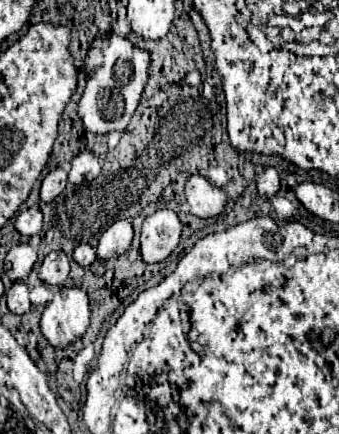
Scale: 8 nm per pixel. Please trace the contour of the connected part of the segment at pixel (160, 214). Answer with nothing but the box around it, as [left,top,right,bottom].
[141,209,181,263]

